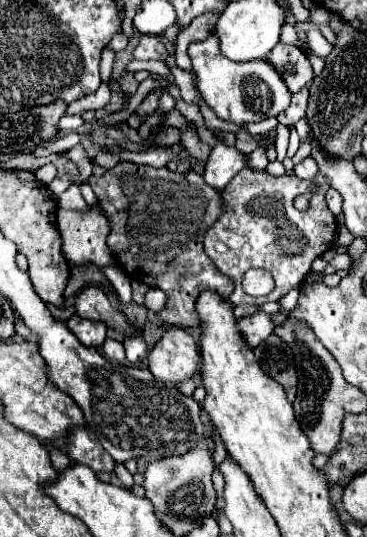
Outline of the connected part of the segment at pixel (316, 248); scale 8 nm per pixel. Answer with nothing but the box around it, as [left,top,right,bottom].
[204,168,338,306]

